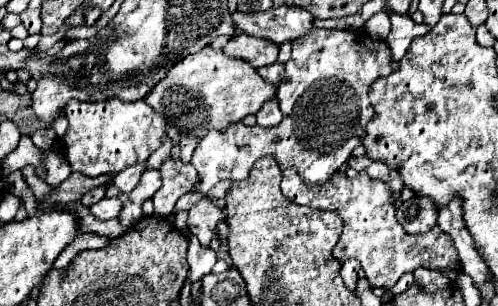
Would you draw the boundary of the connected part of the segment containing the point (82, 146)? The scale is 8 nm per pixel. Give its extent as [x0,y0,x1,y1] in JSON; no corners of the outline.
[60,99,164,177]

